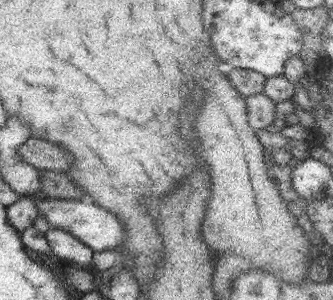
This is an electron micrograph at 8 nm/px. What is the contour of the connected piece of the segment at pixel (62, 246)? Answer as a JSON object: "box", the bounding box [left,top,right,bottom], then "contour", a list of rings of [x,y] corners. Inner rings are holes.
{"box":[44,228,94,268],"contour":[[[49,228],[44,233],[52,249],[52,254],[59,260],[79,268],[88,267],[94,251],[80,239],[67,233],[65,229]]]}

